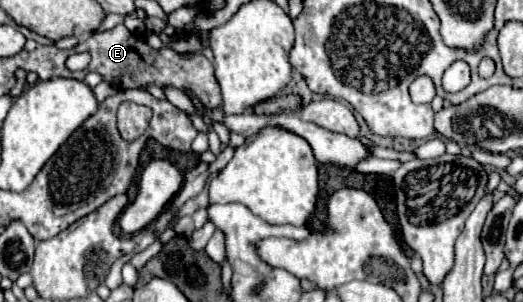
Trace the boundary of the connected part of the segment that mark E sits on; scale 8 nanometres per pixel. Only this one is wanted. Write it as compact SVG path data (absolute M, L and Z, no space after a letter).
M124 24L106 32L92 34L90 48L84 48L84 50L90 50L90 56L92 56L90 70L102 74L102 78L114 84L116 88L144 88L146 84L156 84L160 88L176 86L180 90L190 88L198 94L198 98L206 108L218 108L222 104L222 94L214 78L214 66L200 52L192 56L182 56L172 48L152 50L144 40L134 38L134 34Z

